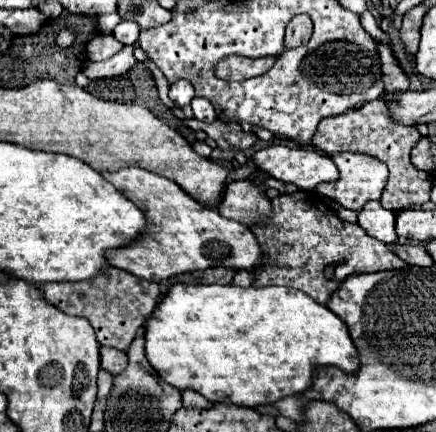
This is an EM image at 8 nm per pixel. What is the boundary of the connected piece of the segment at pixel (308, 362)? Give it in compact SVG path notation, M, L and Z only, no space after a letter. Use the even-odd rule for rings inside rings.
M172 286L166 298L146 320L146 356L160 378L178 390L190 386L210 402L236 406L272 404L312 388L312 374L320 366L336 366L348 374L358 372L360 360L346 324L326 306L296 288L238 288L238 286Z

